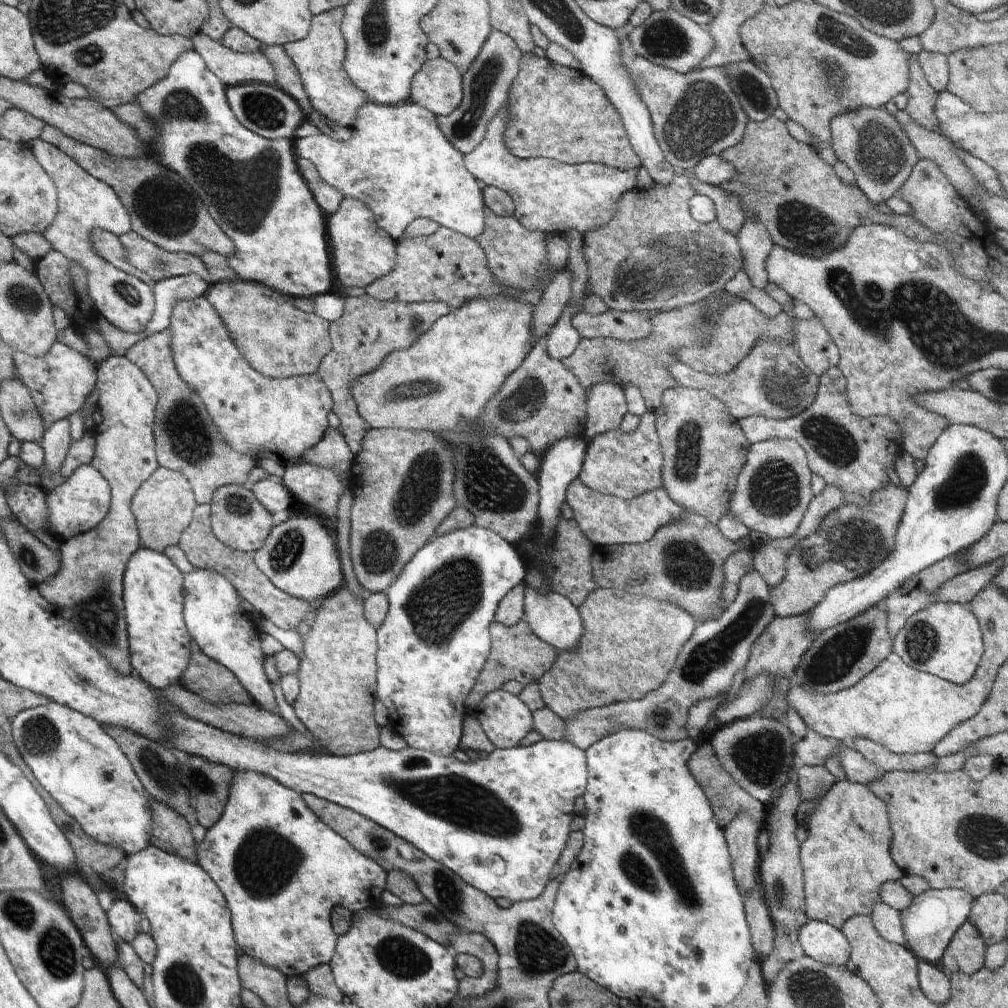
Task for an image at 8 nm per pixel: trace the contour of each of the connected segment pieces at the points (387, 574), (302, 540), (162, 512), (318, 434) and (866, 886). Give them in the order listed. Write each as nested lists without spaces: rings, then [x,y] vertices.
[[[370,429],[360,441],[359,451],[354,454],[351,464],[349,487],[353,495],[351,515],[349,518],[351,529],[349,532],[349,549],[353,571],[362,589],[369,593],[383,593],[402,572],[407,562],[432,538],[434,538],[436,527],[454,510],[457,505],[454,496],[455,464],[453,463],[453,450],[451,443],[443,437],[438,437],[428,431],[406,431],[404,429]]]
[[[293,514],[286,522],[273,526],[266,544],[251,555],[254,564],[270,582],[293,597],[314,602],[344,586],[345,576],[336,546],[316,515]]]
[[[159,466],[154,474],[138,487],[131,502],[141,546],[159,553],[163,553],[168,547],[177,546],[182,532],[192,522],[196,505],[195,494],[188,479],[181,472]]]
[[[204,296],[177,302],[171,312],[169,327],[172,356],[180,378],[200,395],[216,428],[236,452],[256,461],[270,458],[288,468],[300,464],[303,452],[322,440],[329,428],[327,416],[333,410],[333,400],[318,373],[275,379],[256,372],[239,353],[221,318]]]
[[[848,780],[838,781],[826,791],[823,797],[819,798],[819,801],[815,804],[815,808],[816,810],[807,818],[807,822],[804,824],[804,827],[808,831],[808,838],[800,842],[799,850],[804,879],[805,913],[807,914],[808,920],[822,921],[841,930],[843,924],[853,916],[866,915],[870,917],[874,912],[875,906],[882,902],[881,896],[879,895],[881,886],[888,881],[899,881],[905,875],[905,872],[893,861],[890,852],[893,830],[889,823],[886,803],[883,803],[882,800],[875,797],[866,785],[851,783]]]

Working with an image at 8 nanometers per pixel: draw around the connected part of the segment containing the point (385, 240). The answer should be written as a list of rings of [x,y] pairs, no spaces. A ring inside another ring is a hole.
[[[350,197],[344,198],[339,209],[330,215],[327,229],[334,256],[332,266],[342,286],[364,288],[392,272],[397,257],[397,242],[378,226],[374,213],[365,202]]]

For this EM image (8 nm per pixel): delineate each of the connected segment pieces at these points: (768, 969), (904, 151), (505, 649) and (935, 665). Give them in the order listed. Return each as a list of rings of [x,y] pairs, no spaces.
[[[777,929],[776,932],[778,935],[774,941],[774,948],[768,958],[761,963],[762,976],[767,986],[770,986],[777,978],[780,970],[782,970],[788,962],[796,960],[805,954],[798,940],[794,941],[787,934]]]
[[[883,106],[860,107],[834,115],[830,130],[831,148],[837,160],[854,173],[857,186],[874,206],[898,194],[913,166],[920,160],[904,129]]]
[[[523,620],[511,627],[492,621],[489,633],[491,636],[490,654],[478,675],[477,684],[472,687],[464,701],[470,710],[476,709],[488,693],[502,689],[502,684],[505,682],[516,681],[524,686],[538,683],[550,670],[558,652],[552,645],[540,640]]]
[[[932,602],[908,618],[895,634],[893,652],[919,671],[936,675],[945,681],[963,685],[977,671],[984,652],[979,622],[966,605]]]

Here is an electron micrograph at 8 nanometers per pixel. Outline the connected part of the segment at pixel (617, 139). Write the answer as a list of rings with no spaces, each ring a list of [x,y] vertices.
[[[534,52],[524,53],[521,58],[517,77],[513,80],[511,89],[509,90],[509,99],[507,100],[507,104],[510,105],[509,121],[505,127],[503,142],[507,146],[507,149],[515,157],[521,159],[548,157],[557,160],[558,162],[573,165],[578,163],[600,163],[606,166],[616,167],[617,169],[638,169],[641,167],[640,157],[632,148],[620,113],[615,109],[615,106],[612,104],[612,102],[610,102],[605,90],[600,85],[592,82],[592,79],[588,78],[588,76],[586,76],[582,71],[577,71],[573,68],[568,68],[562,66],[561,64],[552,62],[547,56],[539,57]]]

